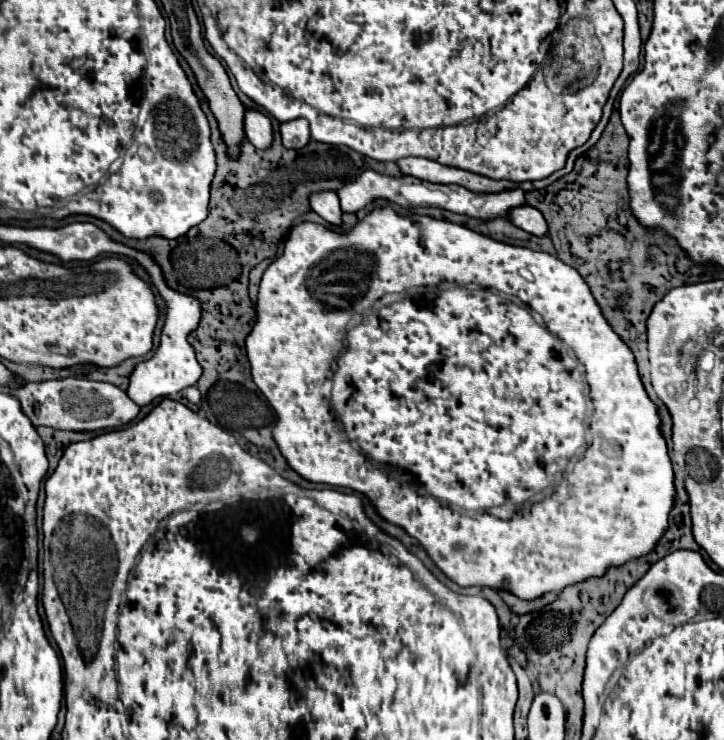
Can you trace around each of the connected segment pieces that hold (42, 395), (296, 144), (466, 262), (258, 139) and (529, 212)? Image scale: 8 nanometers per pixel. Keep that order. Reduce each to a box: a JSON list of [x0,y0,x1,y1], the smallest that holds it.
[[12,379,140,431],[280,119,310,149],[246,207,676,599],[244,111,274,149],[510,205,548,237]]

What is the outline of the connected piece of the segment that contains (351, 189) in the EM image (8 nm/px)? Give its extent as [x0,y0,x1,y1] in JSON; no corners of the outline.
[338,171,414,213]

